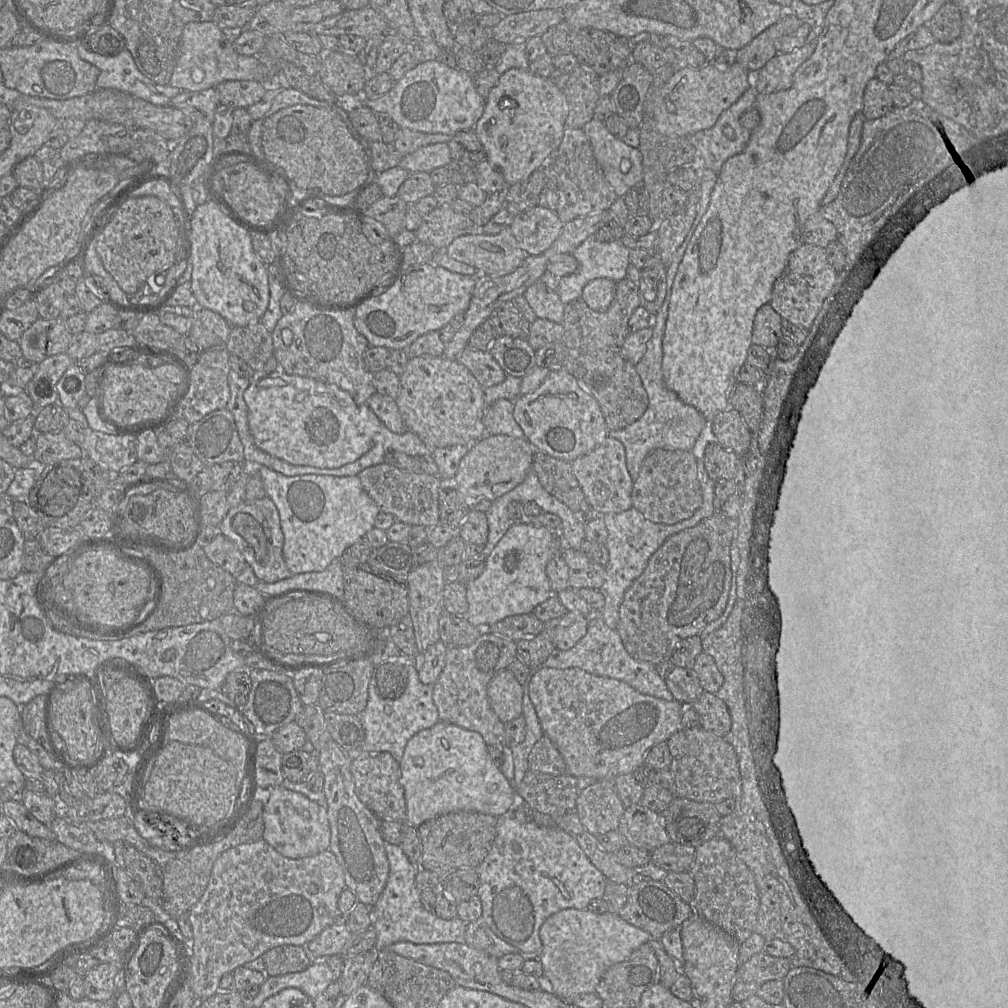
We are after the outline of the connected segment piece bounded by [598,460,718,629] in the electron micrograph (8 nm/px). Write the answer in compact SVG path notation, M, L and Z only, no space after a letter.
M697 460L697 476L702 490L702 504L694 514L681 522L673 525L655 523L644 518L644 516L633 506L620 513L606 513L603 521L607 529L605 546L608 549L609 560L606 569L606 578L598 591L604 597L604 606L599 612L606 625L616 629L620 605L624 599L626 590L631 586L644 571L649 558L670 536L691 528L700 521L713 515L718 509L718 501L714 493L715 482L708 476L703 460Z

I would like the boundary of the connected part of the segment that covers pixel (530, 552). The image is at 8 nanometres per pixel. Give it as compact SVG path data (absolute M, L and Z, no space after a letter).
M524 522L512 524L486 558L483 572L466 585L468 610L466 619L476 628L487 629L506 617L531 614L534 608L553 595L546 565L554 557L562 554L559 534L545 527L536 527Z

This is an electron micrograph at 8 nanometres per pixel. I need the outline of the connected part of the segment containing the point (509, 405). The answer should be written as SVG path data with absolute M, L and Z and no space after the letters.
M497 399L485 407L482 418L486 435L504 434L525 438L524 432L513 417L514 402Z

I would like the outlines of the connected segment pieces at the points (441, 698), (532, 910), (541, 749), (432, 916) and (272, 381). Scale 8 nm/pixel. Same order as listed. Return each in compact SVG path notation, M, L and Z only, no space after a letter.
M483 630L468 646L448 646L445 666L433 684L433 701L440 721L478 732L488 746L503 744L505 724L500 721L489 703L487 687L516 657L515 641L499 637L487 630Z
M519 796L517 803L497 818L492 848L475 870L480 879L478 896L482 905L482 919L498 938L515 947L525 960L539 958L542 951L539 931L547 918L568 908L587 909L591 900L603 897L607 882L571 835L557 826L543 827L531 820Z
M546 735L536 742L529 753L528 770L554 776L567 774L562 755Z
M384 841L384 847L389 861L389 875L383 892L377 902L370 907L373 917L372 926L377 933L374 949L378 952L400 941L414 944L465 943L468 923L458 916L449 920L442 919L435 912L426 910L420 901L421 891L417 888L415 880L420 867L416 867L409 861L399 845Z
M280 369L271 374L266 374L264 372L257 373L257 378L254 381L251 381L251 384L245 390L243 397L248 408L248 425L254 438L255 445L262 451L293 465L333 469L352 463L358 460L370 449L374 435L381 428L381 420L374 414L368 405L356 404L352 396L347 391L340 389L334 384L327 384L319 380L298 375L289 375Z

